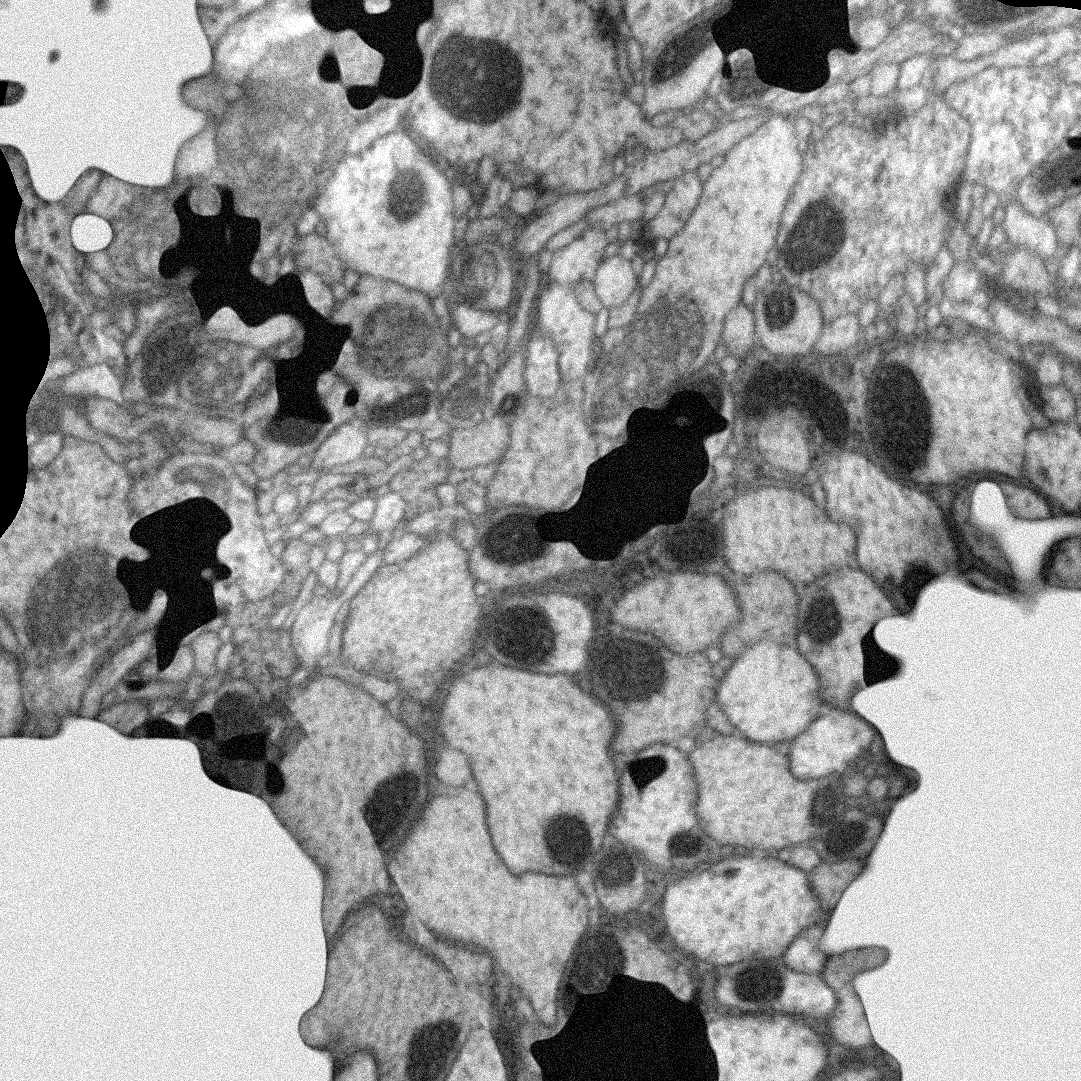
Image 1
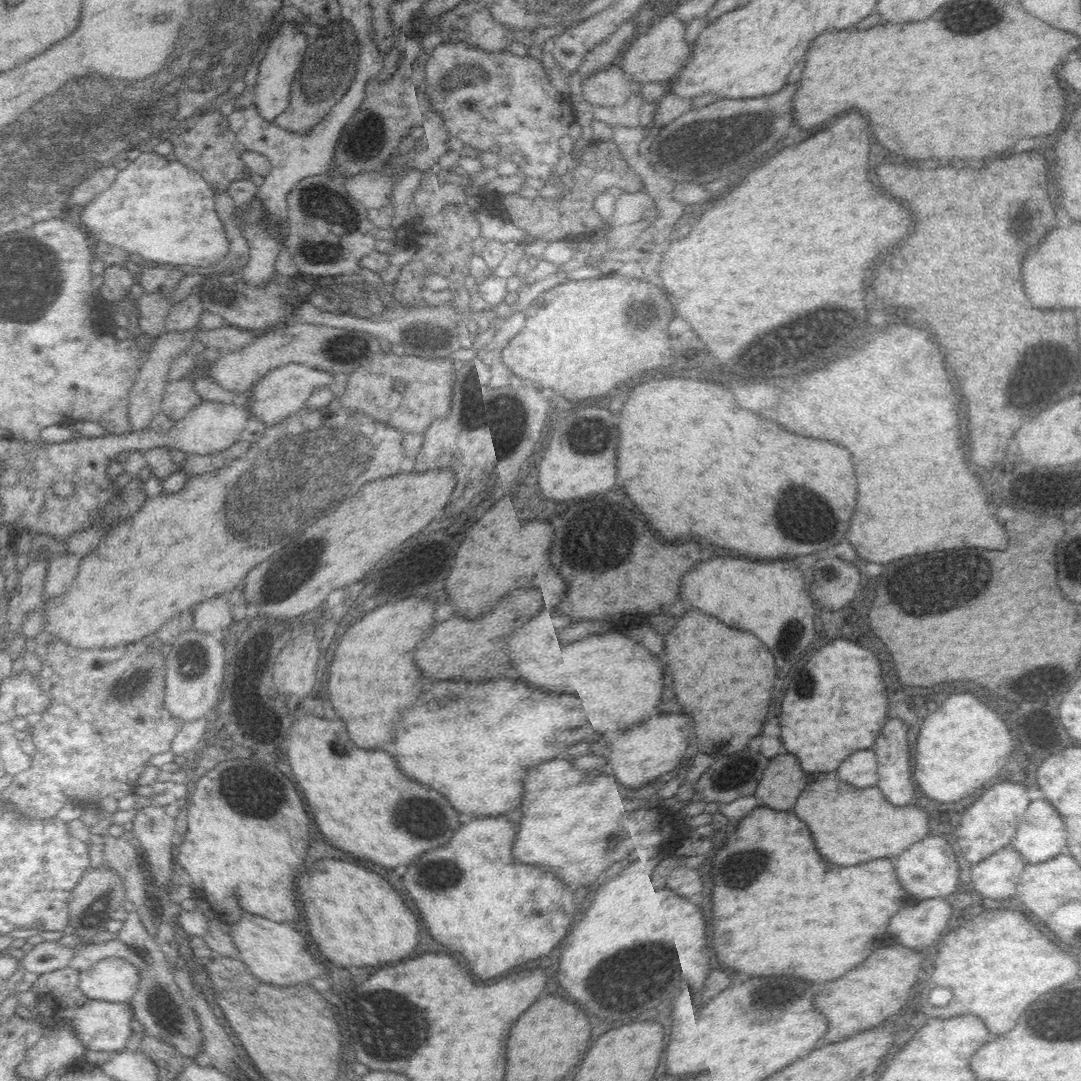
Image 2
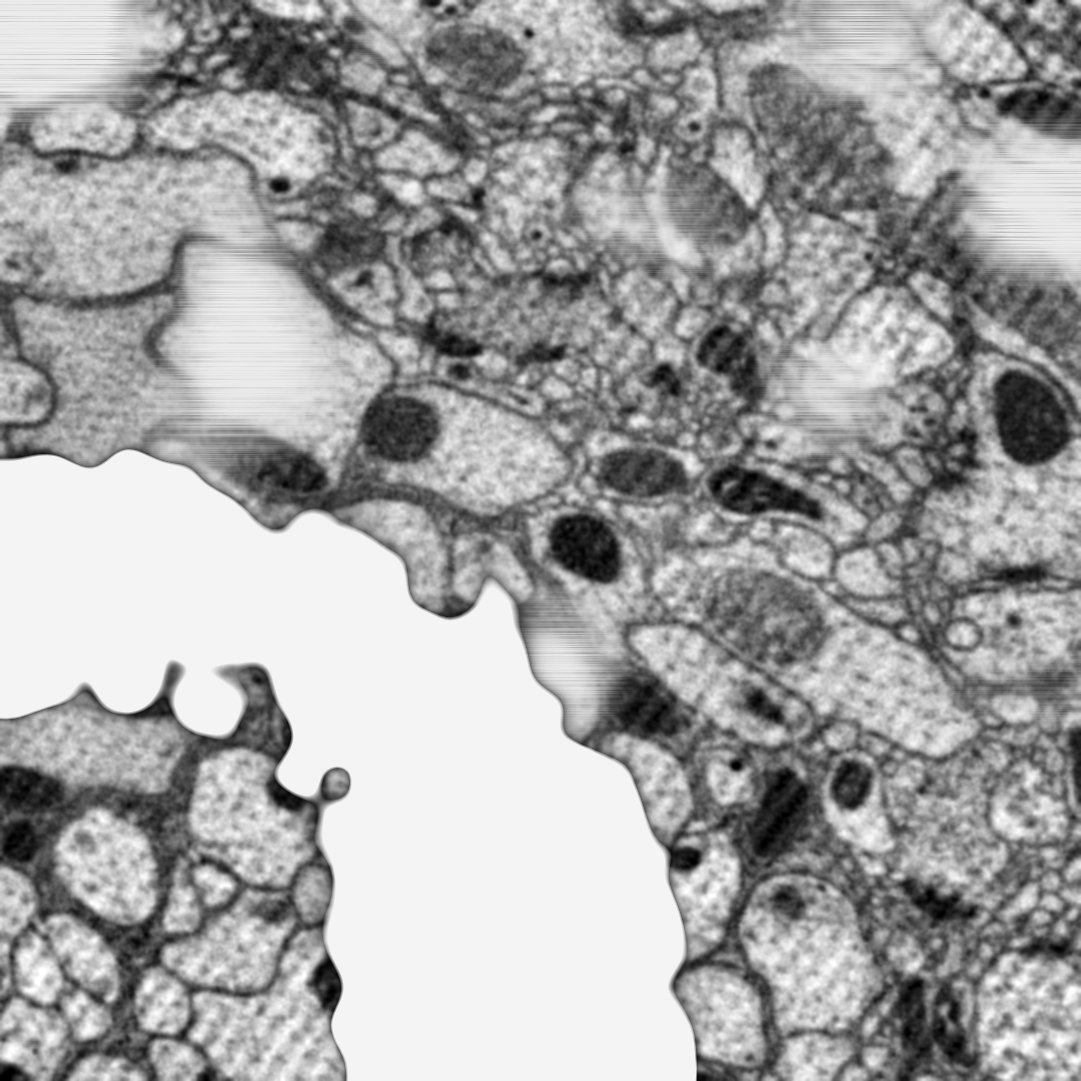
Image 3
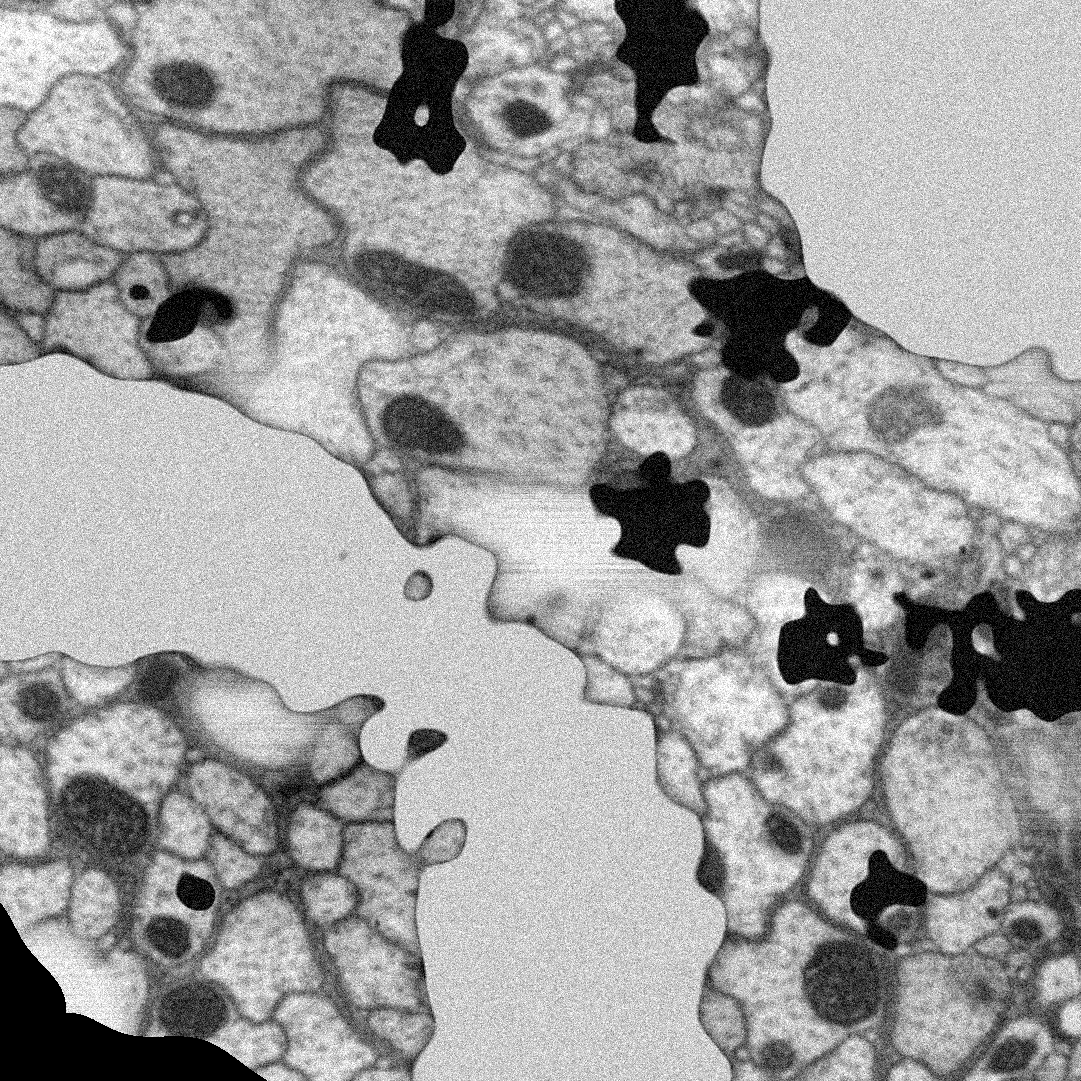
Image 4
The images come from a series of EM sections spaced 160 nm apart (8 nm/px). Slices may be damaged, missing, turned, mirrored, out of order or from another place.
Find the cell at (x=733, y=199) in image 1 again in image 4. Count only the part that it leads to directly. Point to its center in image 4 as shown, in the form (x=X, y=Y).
(x=869, y=394)

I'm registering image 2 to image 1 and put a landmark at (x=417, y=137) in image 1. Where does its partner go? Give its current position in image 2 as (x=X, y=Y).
(x=77, y=227)

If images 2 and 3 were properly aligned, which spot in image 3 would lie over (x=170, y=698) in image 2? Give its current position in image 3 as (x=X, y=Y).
(x=874, y=814)

